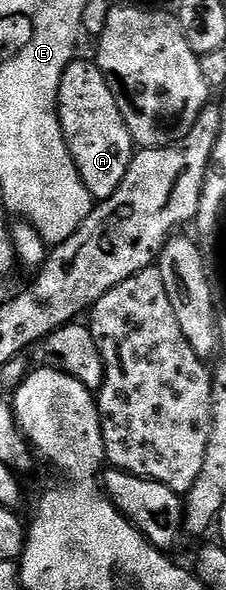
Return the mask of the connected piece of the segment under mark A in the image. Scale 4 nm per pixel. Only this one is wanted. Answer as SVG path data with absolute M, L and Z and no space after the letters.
M82 58L72 60L61 78L58 110L67 149L77 166L77 174L81 174L81 182L85 182L85 190L89 190L92 201L109 199L117 190L117 186L121 186L129 170L129 162L137 151L137 145L131 139L129 126L125 126L125 118L117 106L117 98L113 98L113 90L109 90L109 82L105 82L105 74L100 70L98 63L91 61L90 64Z

